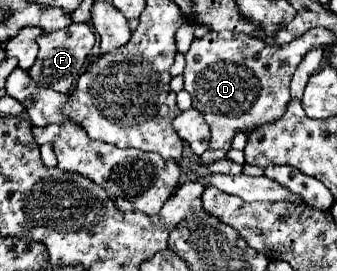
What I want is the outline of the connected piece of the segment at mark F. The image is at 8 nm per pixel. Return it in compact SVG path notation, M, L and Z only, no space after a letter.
M73 22L71 26L63 28L63 30L55 30L49 34L41 34L37 38L39 44L39 56L33 64L33 68L29 68L29 76L45 88L53 88L57 92L73 92L77 78L83 74L85 70L85 60L91 52L91 48L95 46L95 34L93 28L85 22Z

